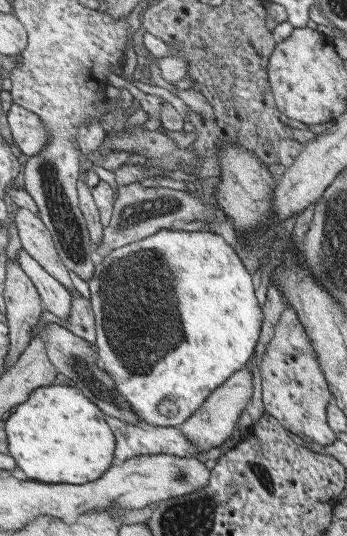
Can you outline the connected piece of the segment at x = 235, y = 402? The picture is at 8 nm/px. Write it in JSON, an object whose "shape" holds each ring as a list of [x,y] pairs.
{"shape":[[[239,369],[232,377],[214,388],[214,391],[210,392],[204,402],[198,406],[197,411],[194,411],[189,419],[184,420],[176,428],[194,445],[194,449],[198,452],[220,446],[224,439],[232,433],[232,427],[234,427],[238,415],[242,413],[242,407],[248,407],[246,403],[250,399],[250,393],[252,393],[250,372],[248,369]]]}

